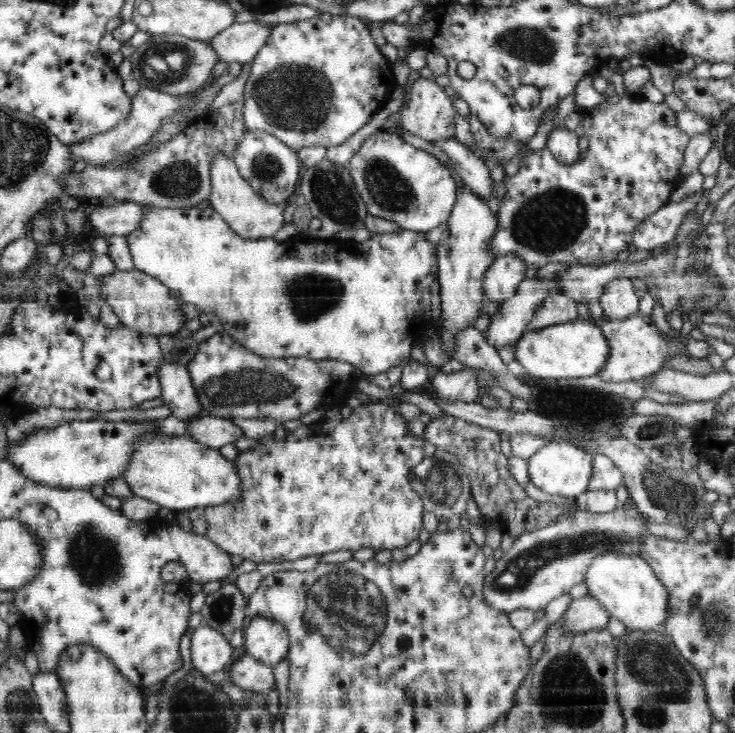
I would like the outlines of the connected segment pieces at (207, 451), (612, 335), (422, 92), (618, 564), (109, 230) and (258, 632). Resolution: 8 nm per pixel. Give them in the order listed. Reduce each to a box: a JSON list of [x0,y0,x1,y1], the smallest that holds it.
[[124,434,242,512],[597,310,674,382],[397,78,458,142],[585,553,670,632],[90,202,145,236],[243,616,290,666]]

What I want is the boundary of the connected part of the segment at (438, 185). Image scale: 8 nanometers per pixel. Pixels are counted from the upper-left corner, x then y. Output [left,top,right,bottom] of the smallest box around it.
[348,130,456,233]

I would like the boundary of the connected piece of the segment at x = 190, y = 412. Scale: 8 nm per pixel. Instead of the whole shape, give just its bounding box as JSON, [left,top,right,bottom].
[160,360,204,423]

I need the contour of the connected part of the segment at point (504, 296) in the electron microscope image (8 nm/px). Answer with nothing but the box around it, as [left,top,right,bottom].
[485,254,527,302]

